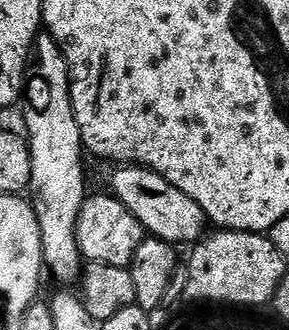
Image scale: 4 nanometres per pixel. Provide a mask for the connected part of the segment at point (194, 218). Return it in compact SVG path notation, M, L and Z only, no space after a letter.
M124 165L112 175L111 194L116 200L144 226L145 232L149 236L161 239L173 245L188 243L192 245L205 234L206 216L204 210L198 205L198 201L190 201L182 189L174 189L166 177L151 171L149 167L138 167L135 165Z

